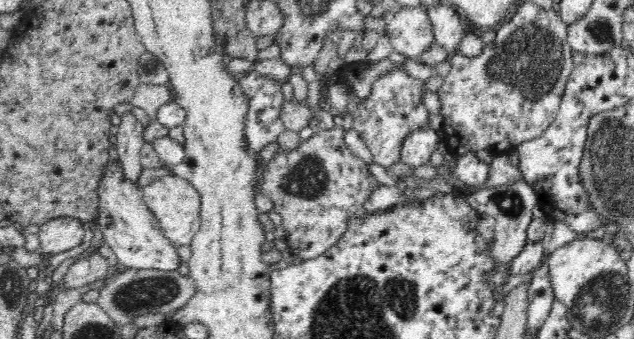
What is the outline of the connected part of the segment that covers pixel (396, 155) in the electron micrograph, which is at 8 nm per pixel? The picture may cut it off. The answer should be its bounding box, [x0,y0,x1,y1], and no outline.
[352,68,432,167]

